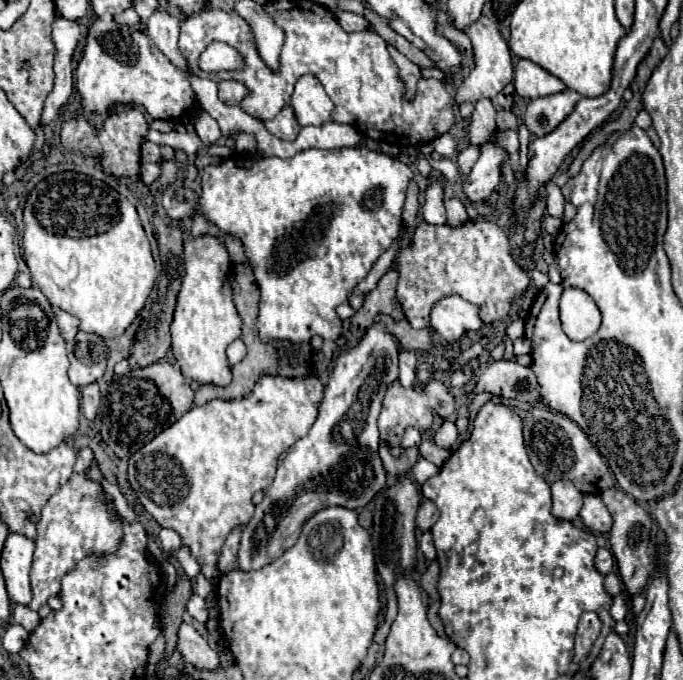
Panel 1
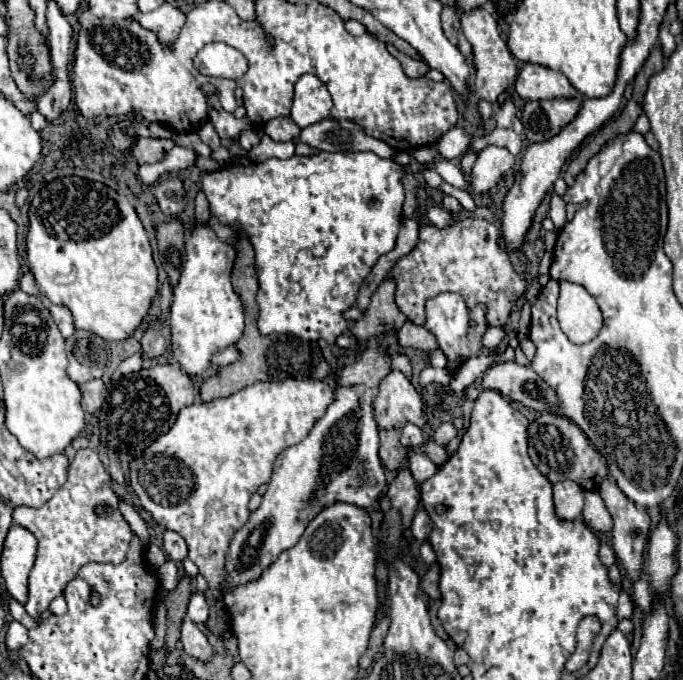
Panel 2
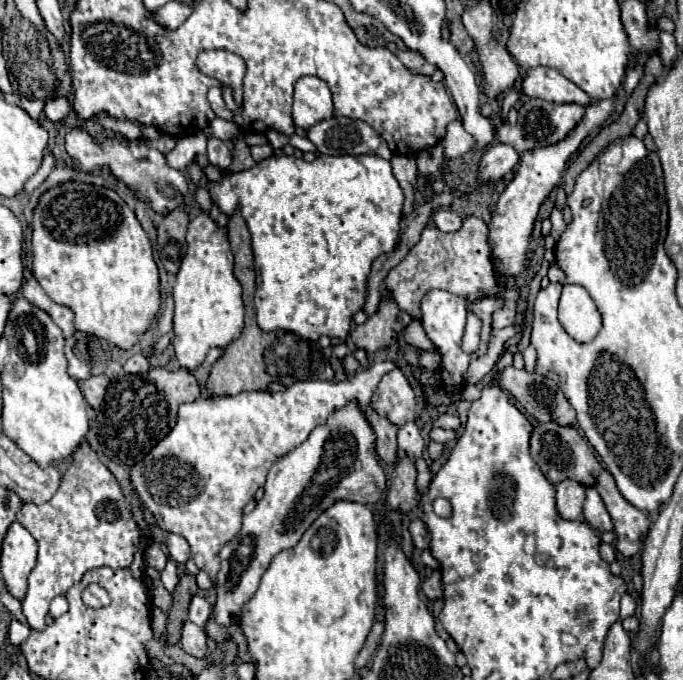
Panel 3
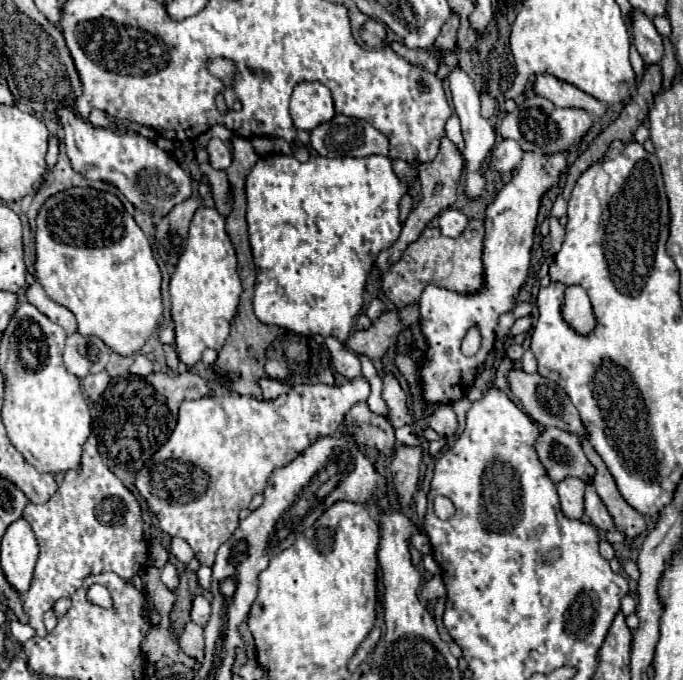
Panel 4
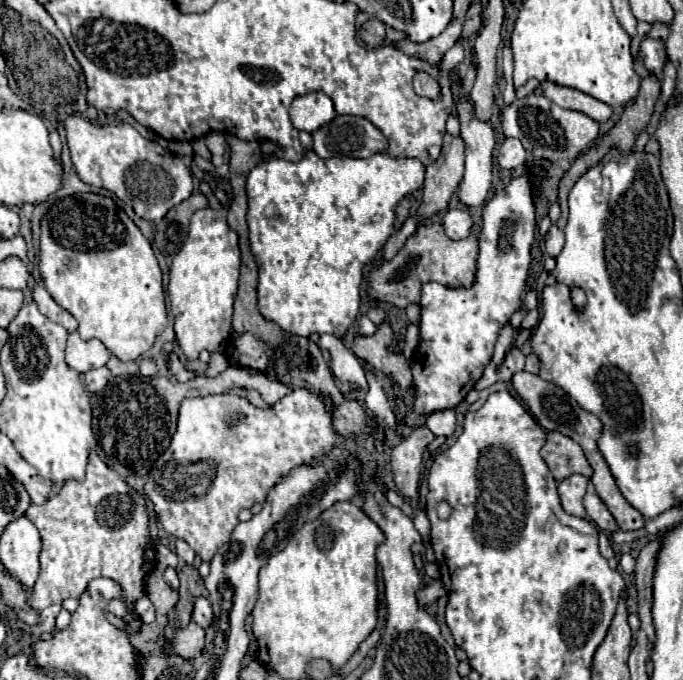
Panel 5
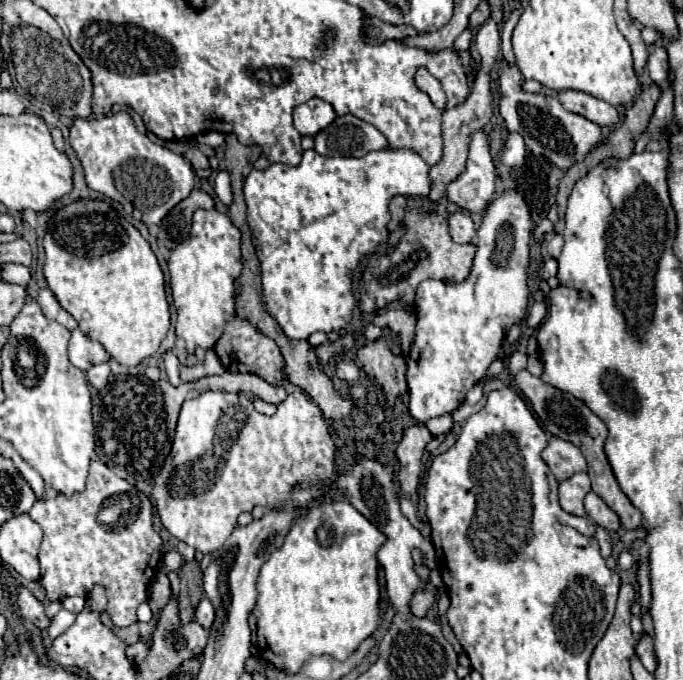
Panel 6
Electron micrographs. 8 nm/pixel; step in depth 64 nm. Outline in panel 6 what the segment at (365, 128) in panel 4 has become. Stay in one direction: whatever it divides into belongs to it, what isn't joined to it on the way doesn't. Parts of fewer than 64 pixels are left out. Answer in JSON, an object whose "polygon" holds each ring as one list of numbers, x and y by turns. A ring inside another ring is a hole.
{"polygon":[[338,116,330,126,314,138,314,150,322,156,354,156,362,158,372,150,388,148,388,140,368,122,356,116]]}

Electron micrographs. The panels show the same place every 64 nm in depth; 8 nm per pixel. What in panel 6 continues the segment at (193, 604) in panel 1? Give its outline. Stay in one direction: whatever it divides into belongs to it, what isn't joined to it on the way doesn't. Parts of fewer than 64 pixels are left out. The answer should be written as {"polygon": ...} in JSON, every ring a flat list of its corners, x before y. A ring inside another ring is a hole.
{"polygon":[[202,598,198,608,196,608,196,622,204,628,210,628,212,622,214,622,214,608,212,608,212,602,208,598]]}

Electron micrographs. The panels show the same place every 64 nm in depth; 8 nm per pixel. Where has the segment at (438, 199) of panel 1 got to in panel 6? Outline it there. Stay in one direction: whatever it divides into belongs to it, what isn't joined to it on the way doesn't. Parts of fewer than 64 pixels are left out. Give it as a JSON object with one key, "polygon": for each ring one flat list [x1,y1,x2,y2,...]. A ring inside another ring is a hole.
{"polygon":[[454,212,448,216,448,228,450,228,450,236,454,242,458,244,466,244,472,242,474,234,476,234,476,226,470,218,468,212]]}

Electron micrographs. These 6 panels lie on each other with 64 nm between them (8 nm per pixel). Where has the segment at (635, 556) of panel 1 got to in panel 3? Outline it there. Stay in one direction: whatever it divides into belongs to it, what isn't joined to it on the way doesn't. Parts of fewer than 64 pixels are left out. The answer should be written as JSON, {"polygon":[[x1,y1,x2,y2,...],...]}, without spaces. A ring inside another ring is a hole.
{"polygon":[[604,470,598,476,596,490,602,496,606,510,614,522,616,550,626,558,636,556,640,552,642,538,648,534,648,528,650,528,648,516,642,510,638,510,636,506,632,506,620,494,620,490,616,488,616,482,608,470]]}

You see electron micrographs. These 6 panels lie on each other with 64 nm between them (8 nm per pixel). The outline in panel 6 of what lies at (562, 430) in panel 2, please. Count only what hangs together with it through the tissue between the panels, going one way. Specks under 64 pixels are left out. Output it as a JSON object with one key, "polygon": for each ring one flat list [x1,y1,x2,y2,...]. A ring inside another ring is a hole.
{"polygon":[[552,436,548,440,548,446,542,450,542,458,558,482,570,478,576,472,588,472,580,448,558,436]]}

